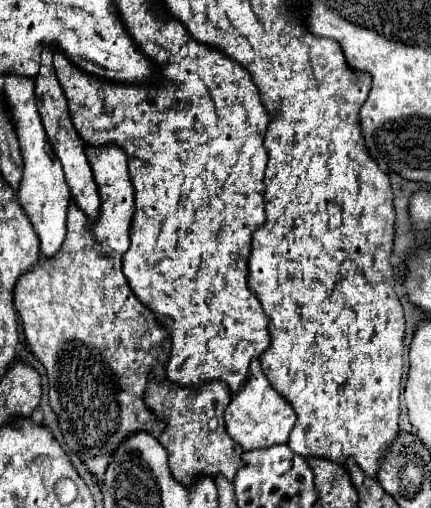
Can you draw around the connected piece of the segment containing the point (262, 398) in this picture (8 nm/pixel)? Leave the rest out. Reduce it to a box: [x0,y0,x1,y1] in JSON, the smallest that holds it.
[224,360,296,452]

